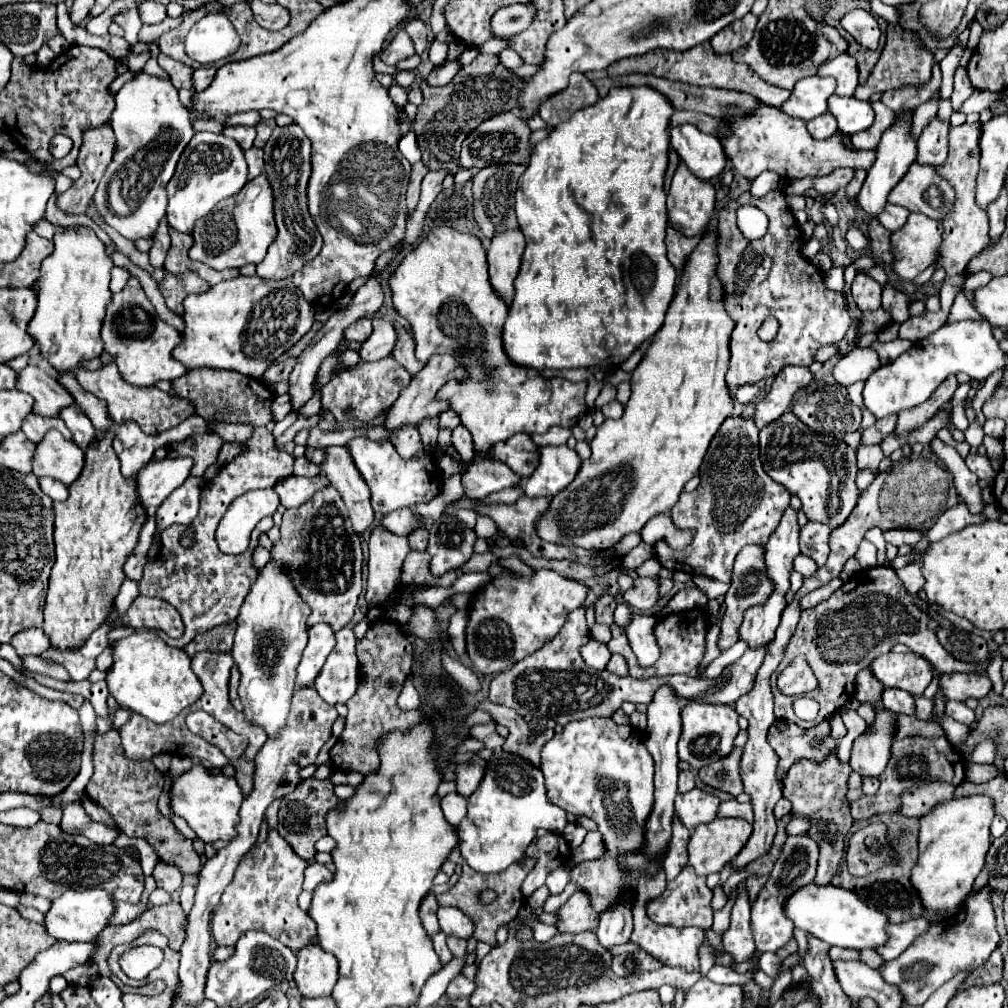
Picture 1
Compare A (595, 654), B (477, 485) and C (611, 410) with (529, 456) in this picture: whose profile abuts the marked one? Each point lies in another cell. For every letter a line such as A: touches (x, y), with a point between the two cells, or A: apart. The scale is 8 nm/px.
A: apart
B: touches (506, 466)
C: apart

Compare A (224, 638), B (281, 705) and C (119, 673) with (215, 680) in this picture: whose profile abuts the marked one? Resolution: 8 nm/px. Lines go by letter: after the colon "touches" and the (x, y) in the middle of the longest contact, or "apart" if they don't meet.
A: touches (209, 650)
B: touches (254, 724)
C: touches (198, 680)

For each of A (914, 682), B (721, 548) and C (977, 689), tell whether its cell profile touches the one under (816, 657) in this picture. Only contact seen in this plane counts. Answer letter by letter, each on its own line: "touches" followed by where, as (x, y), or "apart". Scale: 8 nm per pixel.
A: touches (922, 656)
B: apart
C: touches (960, 671)

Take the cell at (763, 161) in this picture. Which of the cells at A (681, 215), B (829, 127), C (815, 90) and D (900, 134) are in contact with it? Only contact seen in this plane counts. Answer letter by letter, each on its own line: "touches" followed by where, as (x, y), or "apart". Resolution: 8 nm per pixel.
A: apart
B: touches (817, 138)
C: touches (792, 115)
D: touches (872, 161)

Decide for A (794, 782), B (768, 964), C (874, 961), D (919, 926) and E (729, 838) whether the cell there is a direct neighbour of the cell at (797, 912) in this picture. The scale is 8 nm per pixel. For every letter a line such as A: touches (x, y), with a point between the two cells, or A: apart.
A: touches (822, 884)
B: apart
C: touches (867, 948)
D: touches (886, 937)
E: apart

